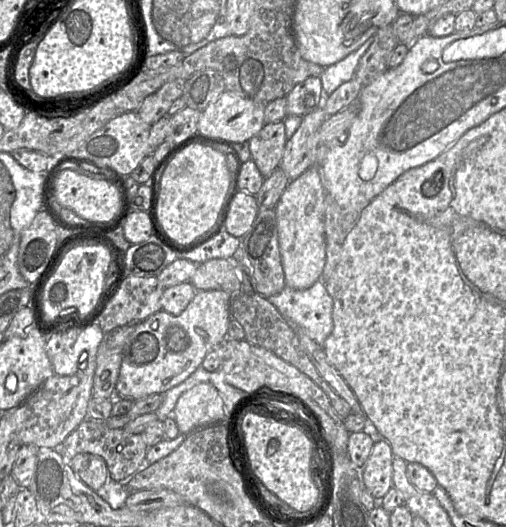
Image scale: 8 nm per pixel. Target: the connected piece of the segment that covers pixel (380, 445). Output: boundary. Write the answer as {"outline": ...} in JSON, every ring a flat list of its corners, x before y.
{"outline":[[376,439,362,470,364,487,379,502,392,485,394,454,388,441]]}

